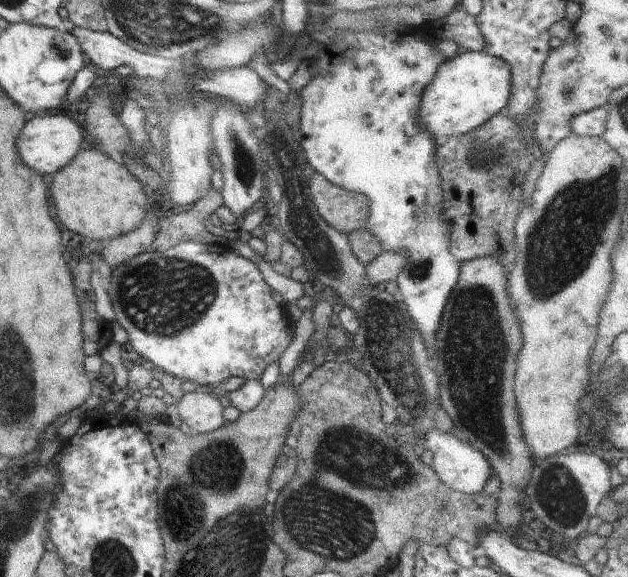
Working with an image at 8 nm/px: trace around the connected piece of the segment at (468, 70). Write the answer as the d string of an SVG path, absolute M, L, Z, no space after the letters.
M463 51L446 59L423 89L415 117L437 145L447 137L461 137L499 114L511 101L511 67L493 55Z

